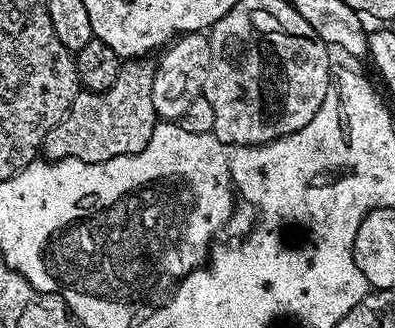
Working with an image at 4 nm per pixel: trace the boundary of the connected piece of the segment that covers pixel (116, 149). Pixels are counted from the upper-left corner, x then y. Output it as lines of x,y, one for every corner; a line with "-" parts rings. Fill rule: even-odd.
148,57
129,60
122,65
119,80
115,80
109,90
95,92
82,89
78,92
59,124
47,132
44,157
50,162
62,162
64,158
106,162
115,156
137,154
147,148
147,140
151,140
151,132
159,121
153,99
153,77
156,71
157,62

